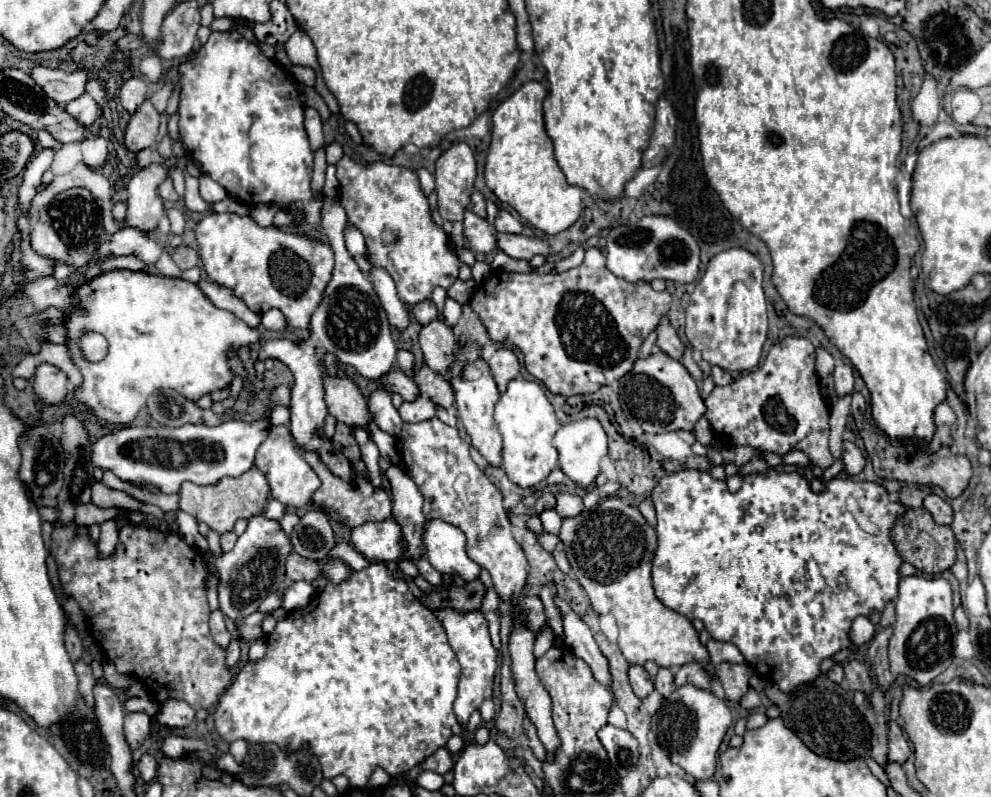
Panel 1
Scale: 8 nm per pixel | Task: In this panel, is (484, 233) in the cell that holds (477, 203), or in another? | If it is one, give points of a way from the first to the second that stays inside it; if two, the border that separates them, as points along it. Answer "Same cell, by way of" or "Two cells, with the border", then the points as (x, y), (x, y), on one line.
Two cells, with the border (468, 209), (474, 212), (476, 216), (480, 216), (480, 218), (486, 219)

